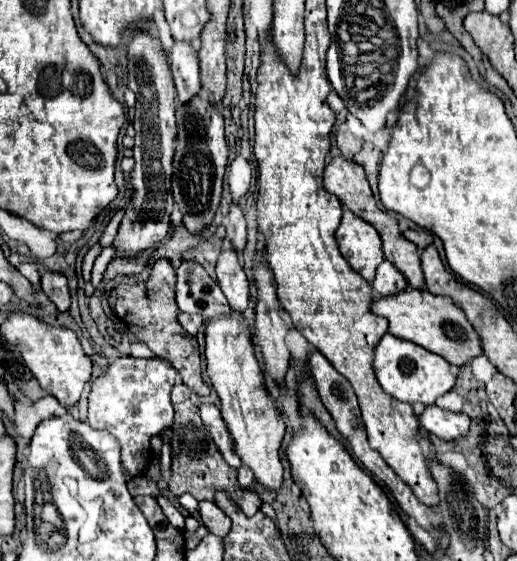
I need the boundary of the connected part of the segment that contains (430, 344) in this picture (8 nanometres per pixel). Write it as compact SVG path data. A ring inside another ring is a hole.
M406 288L404 292L396 294L396 296L374 300L372 310L378 316L388 318L390 334L394 334L394 336L398 336L402 340L410 340L410 342L420 344L422 348L426 348L430 352L440 354L452 366L464 366L472 358L482 356L482 340L480 340L480 336L476 334L476 330L472 330L472 324L464 316L462 308L458 308L450 298L434 296L428 290L424 292L424 290Z

